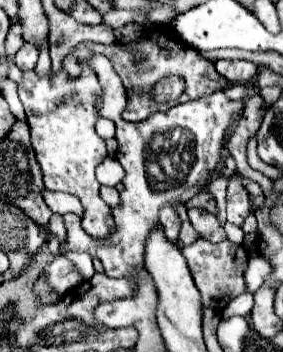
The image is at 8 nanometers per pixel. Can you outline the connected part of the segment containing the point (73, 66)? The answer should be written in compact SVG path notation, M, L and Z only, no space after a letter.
M67 54L67 56L63 58L61 66L63 66L63 72L65 72L69 78L79 78L81 72L83 72L81 60L79 60L77 56L73 56L73 54Z

